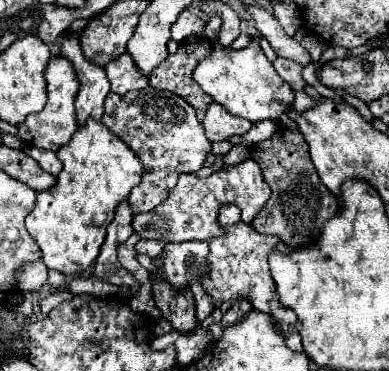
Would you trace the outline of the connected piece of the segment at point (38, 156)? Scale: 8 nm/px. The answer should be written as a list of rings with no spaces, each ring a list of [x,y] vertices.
[[[30,147],[30,149],[28,149],[28,155],[34,157],[34,159],[40,163],[40,167],[42,167],[44,171],[52,173],[54,177],[62,171],[62,163],[60,163],[60,159],[56,157],[54,151],[44,151],[44,149],[38,149],[38,147]]]

